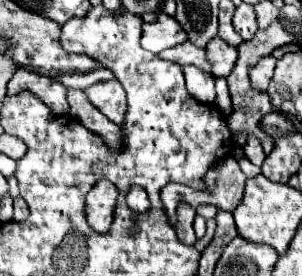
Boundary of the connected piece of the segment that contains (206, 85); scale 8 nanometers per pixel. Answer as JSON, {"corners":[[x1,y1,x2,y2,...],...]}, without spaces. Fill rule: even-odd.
{"corners":[[183,66,183,76,187,84,187,92,203,104,213,104,215,100,215,78,209,72,203,72,195,66]]}

